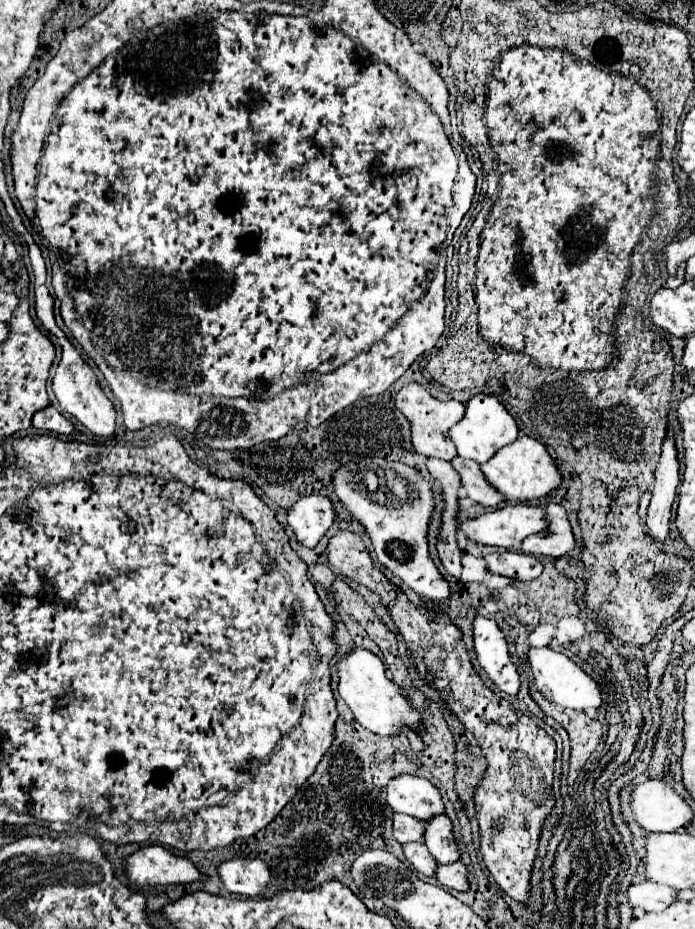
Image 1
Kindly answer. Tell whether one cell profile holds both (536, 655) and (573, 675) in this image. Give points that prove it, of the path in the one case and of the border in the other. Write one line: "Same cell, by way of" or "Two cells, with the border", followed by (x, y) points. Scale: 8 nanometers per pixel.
Same cell, by way of (555, 673)

